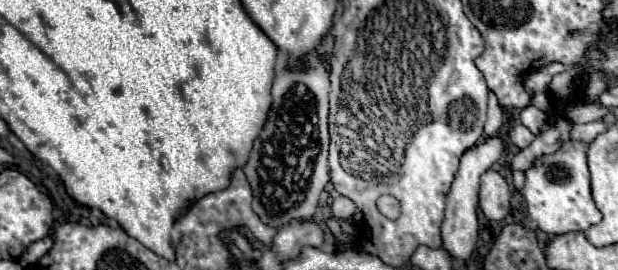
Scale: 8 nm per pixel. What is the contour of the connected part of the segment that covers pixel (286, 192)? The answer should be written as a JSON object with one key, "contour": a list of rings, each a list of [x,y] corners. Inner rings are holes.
{"contour":[[[318,54],[306,56],[306,70],[302,72],[294,72],[286,68],[284,56],[278,56],[274,84],[272,84],[272,106],[260,136],[254,140],[250,158],[244,164],[244,172],[254,194],[252,208],[264,224],[280,228],[290,222],[296,222],[296,218],[312,218],[316,212],[320,192],[330,180],[328,176],[328,92],[330,92],[328,70],[324,68],[322,58]]]}

